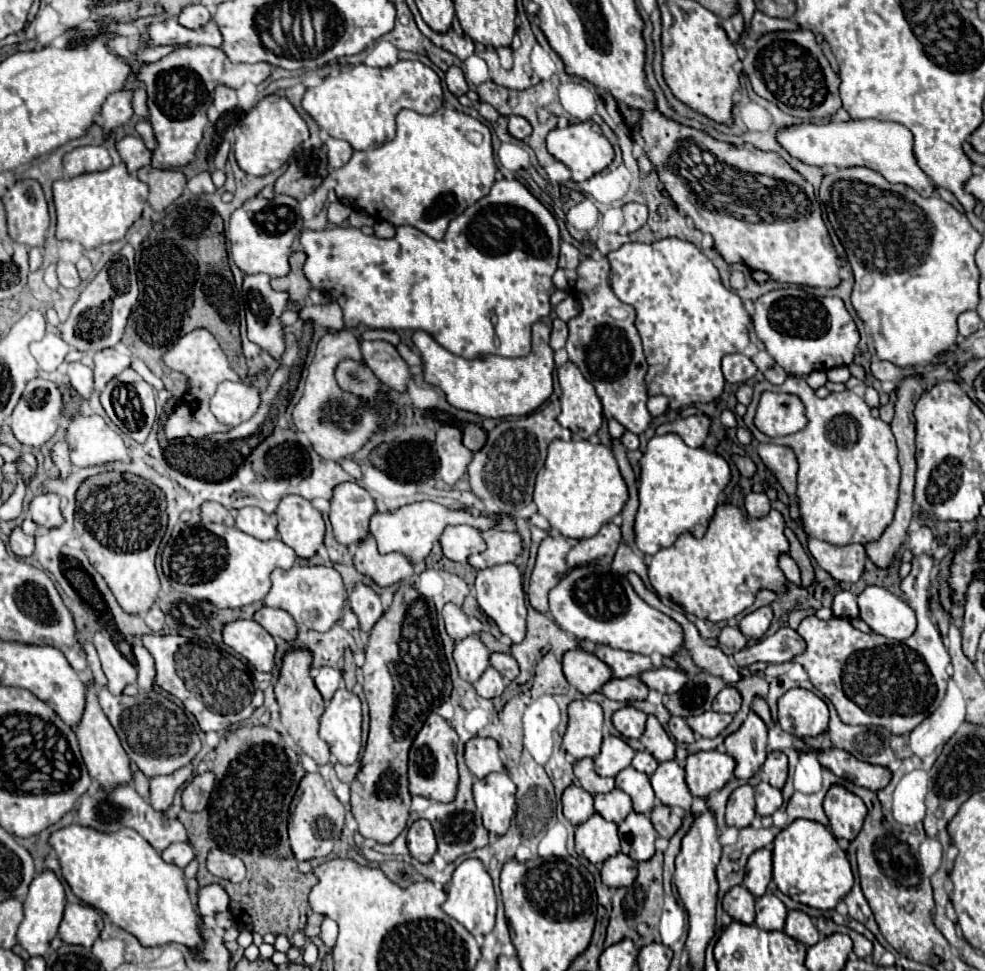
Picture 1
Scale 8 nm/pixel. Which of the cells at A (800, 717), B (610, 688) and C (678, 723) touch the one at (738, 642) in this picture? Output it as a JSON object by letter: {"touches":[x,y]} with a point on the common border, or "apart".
{"A":"apart","B":"apart","C":"apart"}

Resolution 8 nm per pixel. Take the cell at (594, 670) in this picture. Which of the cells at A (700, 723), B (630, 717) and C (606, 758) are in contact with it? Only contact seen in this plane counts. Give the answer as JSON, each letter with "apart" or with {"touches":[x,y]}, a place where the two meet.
{"A":"apart","B":"apart","C":"apart"}

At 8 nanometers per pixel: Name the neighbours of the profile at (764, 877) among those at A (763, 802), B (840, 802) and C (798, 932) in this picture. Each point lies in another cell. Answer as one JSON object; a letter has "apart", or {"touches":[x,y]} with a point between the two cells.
{"A":"apart","B":"apart","C":"apart"}

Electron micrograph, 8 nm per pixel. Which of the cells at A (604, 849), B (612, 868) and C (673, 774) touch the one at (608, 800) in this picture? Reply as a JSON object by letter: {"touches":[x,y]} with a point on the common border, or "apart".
{"A":{"touches":[605,819]},"B":"apart","C":"apart"}

